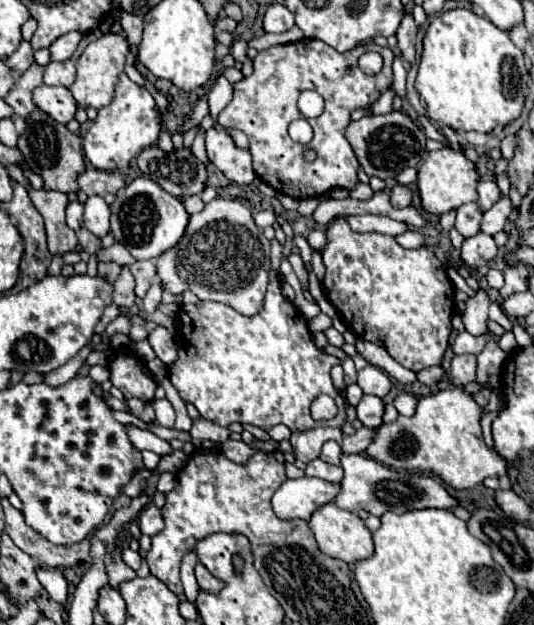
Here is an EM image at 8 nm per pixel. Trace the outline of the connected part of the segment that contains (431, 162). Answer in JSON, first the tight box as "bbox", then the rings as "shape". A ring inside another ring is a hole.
{"bbox":[417,148,479,216],"shape":[[[451,148],[429,152],[427,160],[417,170],[417,188],[419,188],[421,206],[425,212],[435,216],[441,216],[449,210],[457,210],[461,204],[475,202],[477,184],[479,184],[479,176],[475,164]]]}

